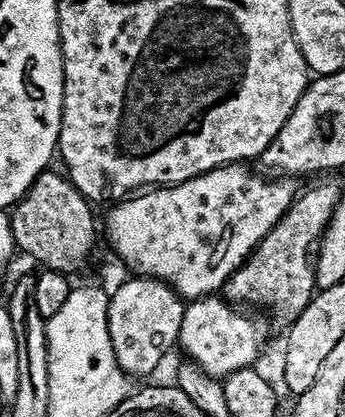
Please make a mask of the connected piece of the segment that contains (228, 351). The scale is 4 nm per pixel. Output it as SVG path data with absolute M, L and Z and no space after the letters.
M220 297L191 300L184 309L178 340L179 346L184 346L188 354L185 356L197 363L207 375L217 377L226 377L238 369L253 366L260 355L260 342L264 335L256 328L255 321L243 313L248 314Z

